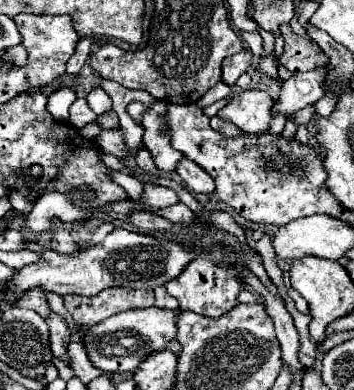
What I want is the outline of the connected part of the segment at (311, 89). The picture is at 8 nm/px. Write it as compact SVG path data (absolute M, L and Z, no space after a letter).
M325 68L317 72L293 74L281 84L279 98L271 108L271 116L291 116L293 112L315 104L323 96L323 76Z

